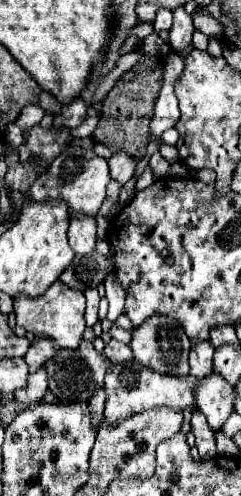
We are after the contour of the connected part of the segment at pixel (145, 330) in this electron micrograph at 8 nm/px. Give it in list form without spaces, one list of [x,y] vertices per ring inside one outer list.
[[[152,315],[140,327],[134,327],[130,349],[138,363],[148,365],[160,373],[170,373],[170,375],[188,375],[190,373],[190,365],[188,365],[190,339],[184,333],[182,325],[178,325],[178,321],[172,317]]]

